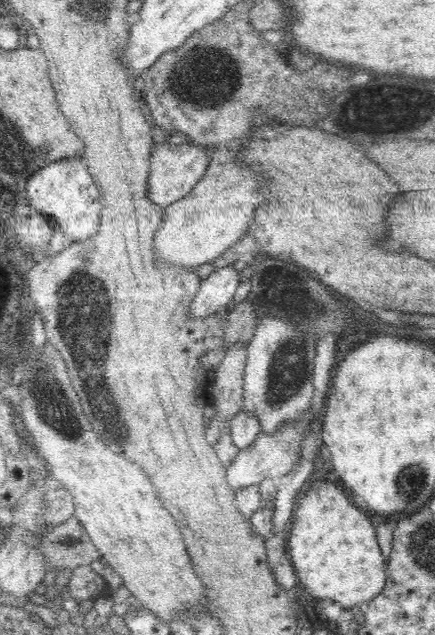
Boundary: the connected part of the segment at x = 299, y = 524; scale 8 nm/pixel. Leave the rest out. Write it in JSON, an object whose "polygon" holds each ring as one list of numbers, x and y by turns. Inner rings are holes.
{"polygon":[[326,480,317,490,312,488,300,495,286,538,290,560,305,593,323,601,335,601,348,613,352,607,364,608,371,599,382,593,386,583,386,559,370,517,352,502,348,490,340,489,336,484]]}

